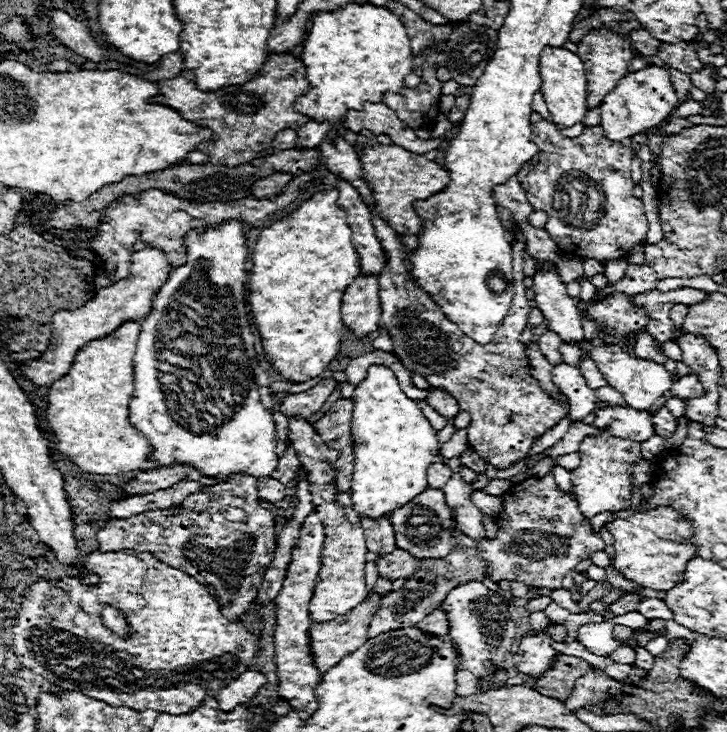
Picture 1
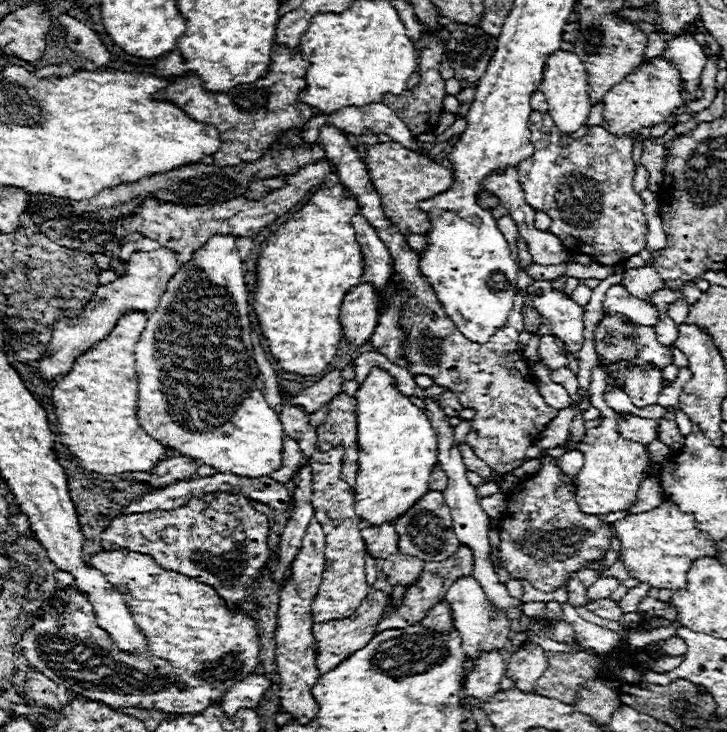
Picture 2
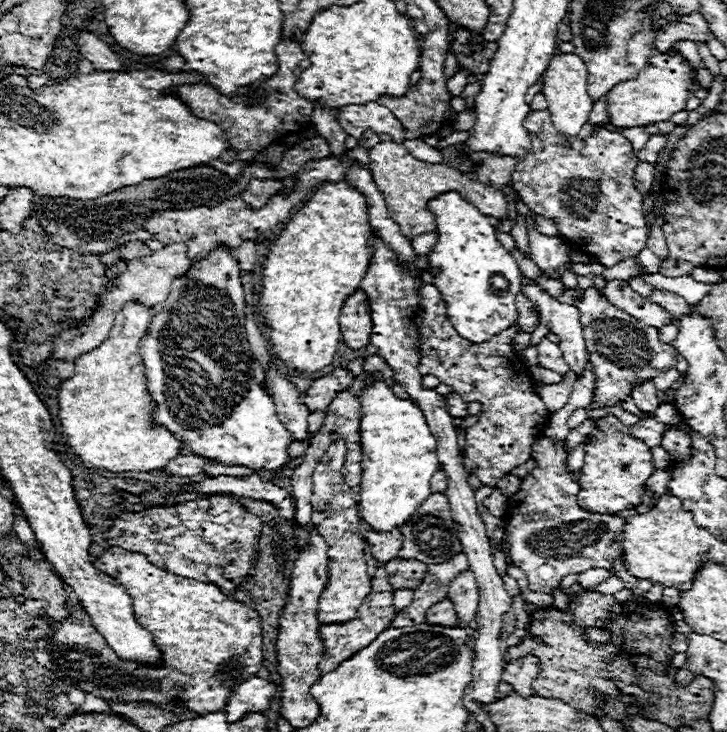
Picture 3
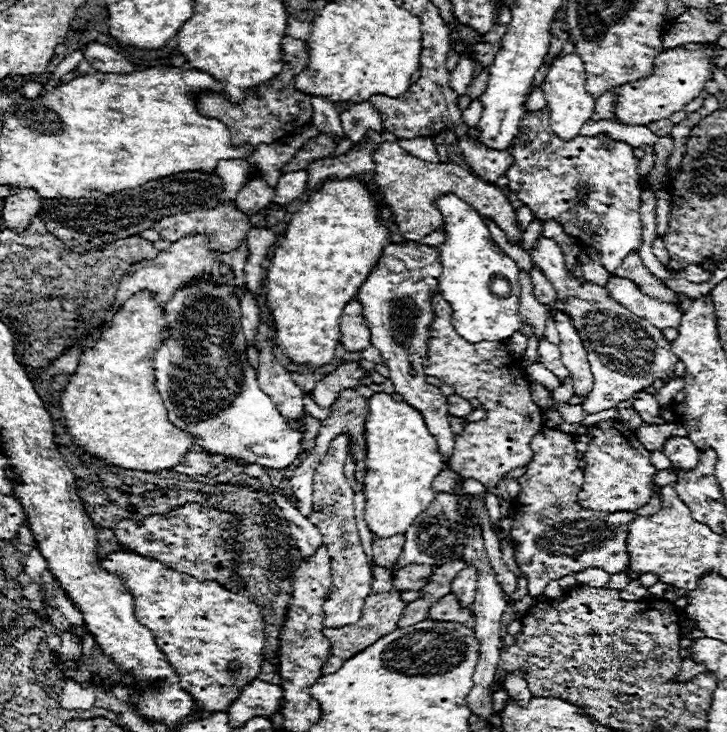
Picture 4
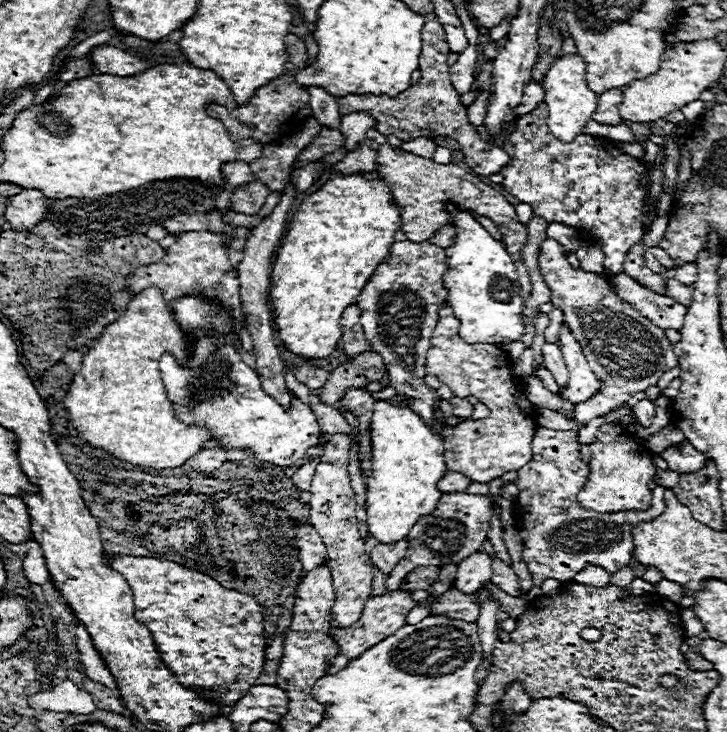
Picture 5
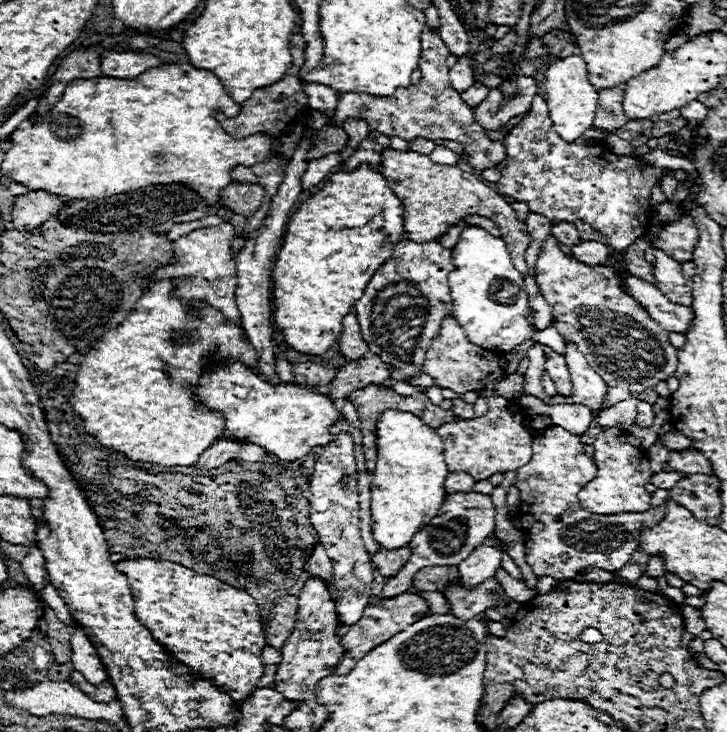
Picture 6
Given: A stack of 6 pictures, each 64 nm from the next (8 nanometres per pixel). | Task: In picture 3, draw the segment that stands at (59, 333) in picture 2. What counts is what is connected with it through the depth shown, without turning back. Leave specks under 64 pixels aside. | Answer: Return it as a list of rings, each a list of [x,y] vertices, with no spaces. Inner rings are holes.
[[[172,244],[172,246],[164,246],[162,250],[154,252],[152,256],[138,256],[134,260],[128,262],[128,268],[122,276],[118,276],[114,280],[114,284],[108,284],[106,290],[102,292],[98,306],[94,308],[94,312],[78,326],[72,328],[64,328],[58,336],[54,336],[54,352],[50,358],[56,360],[66,360],[66,362],[74,362],[78,356],[90,352],[92,348],[96,348],[98,344],[102,344],[108,338],[108,332],[114,324],[116,314],[124,308],[126,302],[140,302],[148,308],[154,308],[158,304],[162,304],[162,300],[166,300],[168,292],[170,292],[170,284],[174,278],[184,276],[184,272],[188,272],[192,260],[186,258],[186,246],[184,244]]]

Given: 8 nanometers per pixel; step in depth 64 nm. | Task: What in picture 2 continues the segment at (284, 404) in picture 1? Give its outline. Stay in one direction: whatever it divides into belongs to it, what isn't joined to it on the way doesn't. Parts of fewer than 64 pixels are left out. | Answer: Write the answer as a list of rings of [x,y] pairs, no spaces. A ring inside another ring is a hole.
[[[340,370],[328,372],[324,378],[314,382],[314,386],[308,386],[306,390],[294,394],[290,398],[290,404],[302,408],[306,414],[312,414],[320,410],[320,406],[330,402],[336,394],[342,392],[342,382],[344,378],[340,378]]]

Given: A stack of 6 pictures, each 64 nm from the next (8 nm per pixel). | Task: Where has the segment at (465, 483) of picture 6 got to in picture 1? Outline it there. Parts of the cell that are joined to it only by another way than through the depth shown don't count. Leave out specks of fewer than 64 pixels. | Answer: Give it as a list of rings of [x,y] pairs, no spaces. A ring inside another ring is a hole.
[[[434,462],[428,468],[428,486],[430,488],[442,488],[452,478],[450,468],[444,462]]]

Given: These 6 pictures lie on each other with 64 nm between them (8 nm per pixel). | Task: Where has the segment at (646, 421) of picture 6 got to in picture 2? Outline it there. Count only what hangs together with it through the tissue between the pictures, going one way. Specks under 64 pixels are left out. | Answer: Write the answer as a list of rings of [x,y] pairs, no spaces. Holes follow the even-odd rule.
[[[618,360],[616,364],[610,366],[610,372],[614,372],[618,376],[624,392],[630,396],[630,402],[636,408],[646,408],[646,406],[656,404],[658,394],[666,388],[662,370],[654,368],[654,366],[640,368],[626,360]]]

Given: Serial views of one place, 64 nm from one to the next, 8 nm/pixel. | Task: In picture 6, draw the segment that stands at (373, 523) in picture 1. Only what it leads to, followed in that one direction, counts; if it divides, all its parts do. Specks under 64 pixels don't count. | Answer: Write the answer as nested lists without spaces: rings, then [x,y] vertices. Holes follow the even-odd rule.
[[[378,548],[378,552],[372,556],[372,564],[378,568],[378,572],[382,576],[394,576],[394,572],[398,572],[398,568],[402,564],[406,564],[410,556],[410,548],[398,548],[398,550],[386,550],[386,548]]]

